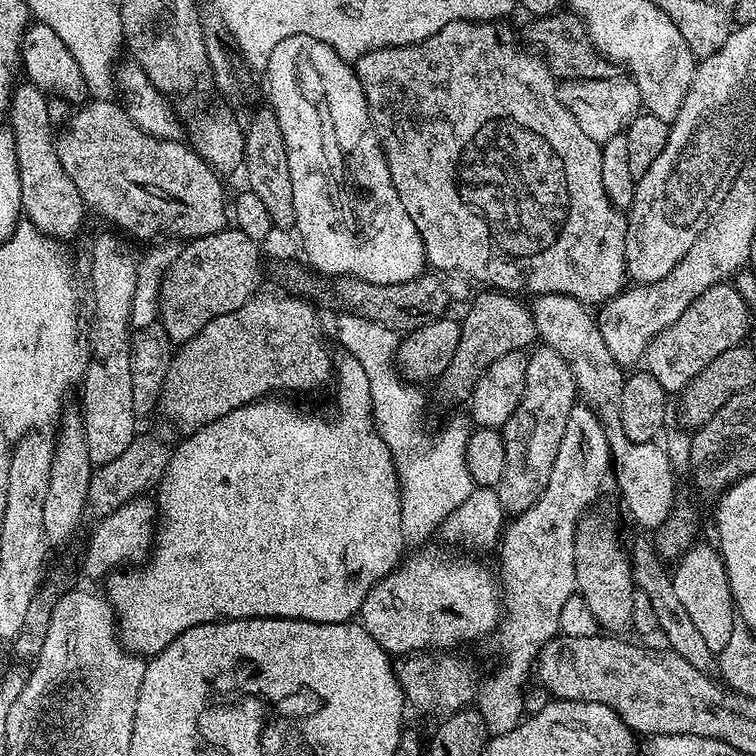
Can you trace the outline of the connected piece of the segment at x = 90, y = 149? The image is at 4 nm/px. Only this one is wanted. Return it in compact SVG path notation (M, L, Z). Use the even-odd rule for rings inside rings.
M92 98L81 103L56 136L58 162L62 162L62 170L70 174L70 182L78 186L85 207L118 226L116 228L125 235L144 240L170 231L184 240L221 232L229 223L230 206L224 202L224 184L220 181L223 179L216 169L211 168L187 143L180 144L177 139L162 140L143 132L128 116L127 109L114 101L112 98Z

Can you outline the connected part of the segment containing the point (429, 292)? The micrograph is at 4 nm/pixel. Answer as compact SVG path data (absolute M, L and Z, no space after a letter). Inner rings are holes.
M421 274L410 278L410 282L401 284L375 284L360 280L356 276L342 276L335 281L336 300L345 309L357 316L370 318L370 322L378 322L386 326L386 330L397 334L407 334L426 326L430 322L441 319L448 308L448 292L441 277Z

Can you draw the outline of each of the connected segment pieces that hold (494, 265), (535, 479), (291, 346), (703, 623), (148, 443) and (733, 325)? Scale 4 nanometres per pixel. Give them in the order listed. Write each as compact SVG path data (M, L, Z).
M455 20L442 26L438 34L422 42L397 48L379 48L362 54L354 62L356 77L368 103L372 125L376 127L376 137L384 147L384 157L388 163L390 178L394 182L394 190L398 190L398 198L402 198L402 206L406 206L410 222L418 226L425 261L431 267L433 264L434 267L441 268L436 269L441 273L461 272L462 275L484 284L480 286L491 286L509 294L520 294L525 288L531 294L554 292L557 295L572 296L587 306L603 305L626 288L628 267L624 251L628 221L625 213L614 207L604 193L600 145L578 127L578 122L574 122L574 114L570 114L570 110L562 106L556 93L557 77L553 76L543 59L523 43L520 45L512 37L510 29L499 28L500 26L496 22Z
M547 346L531 349L526 366L526 386L514 414L505 422L502 435L506 450L506 470L498 485L500 505L505 513L519 514L538 502L546 482L550 478L550 466L558 454L558 442L562 442L562 430L566 430L566 418L572 405L577 403L578 393L570 366L558 350Z
M257 294L248 299L238 310L230 310L230 314L222 314L206 326L194 338L190 338L186 343L179 345L171 354L171 360L168 368L165 370L165 380L162 387L162 408L164 404L164 416L176 428L181 428L181 433L197 432L202 426L230 414L235 408L240 408L244 404L251 404L269 394L276 394L279 388L297 388L298 391L304 392L307 388L316 388L319 384L329 383L330 377L334 372L334 356L328 353L328 348L324 345L324 336L320 333L320 316L316 313L317 305L309 302L307 299L291 294L279 294L280 296L264 296Z
M696 542L678 557L674 567L670 572L674 594L678 594L686 614L690 614L702 642L706 642L712 652L720 652L729 641L730 632L738 625L724 559L713 545L711 548L708 544Z
M141 433L128 448L114 460L97 465L87 490L87 511L95 517L107 516L121 508L126 502L141 497L146 488L159 483L171 456L171 447L160 437Z
M728 282L710 286L710 290L698 294L698 298L694 298L694 302L690 302L690 306L686 306L686 310L676 322L666 326L666 330L662 330L652 339L646 353L646 371L663 386L665 393L683 392L684 387L699 372L706 370L706 366L710 366L710 362L714 362L714 358L718 358L718 354L722 354L728 348L737 347L743 341L740 339L748 332L748 317L750 317L748 303L740 296L739 290L735 286Z

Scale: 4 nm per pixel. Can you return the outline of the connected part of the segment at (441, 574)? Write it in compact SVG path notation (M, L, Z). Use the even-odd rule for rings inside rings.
M420 546L415 549L416 552L405 555L400 561L400 565L397 566L390 574L383 576L377 584L374 584L369 592L366 594L366 598L362 602L360 611L358 613L359 623L363 624L364 629L370 634L370 638L374 638L374 642L378 642L383 646L389 654L420 654L425 650L456 650L459 644L472 644L475 640L480 640L483 636L488 636L497 631L500 623L500 617L502 615L502 589L498 583L498 576L495 571L492 572L483 564L480 560L475 560L475 555L469 554L464 550L453 550L448 548L428 548L432 546Z

